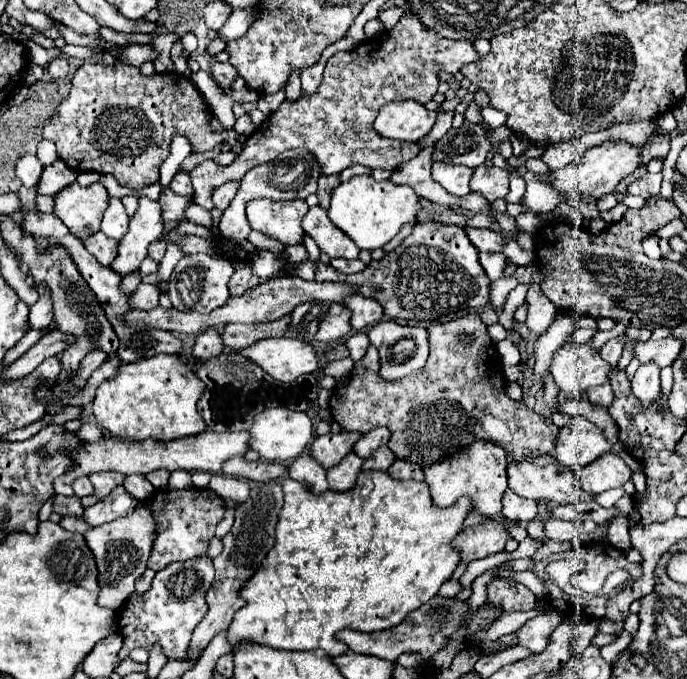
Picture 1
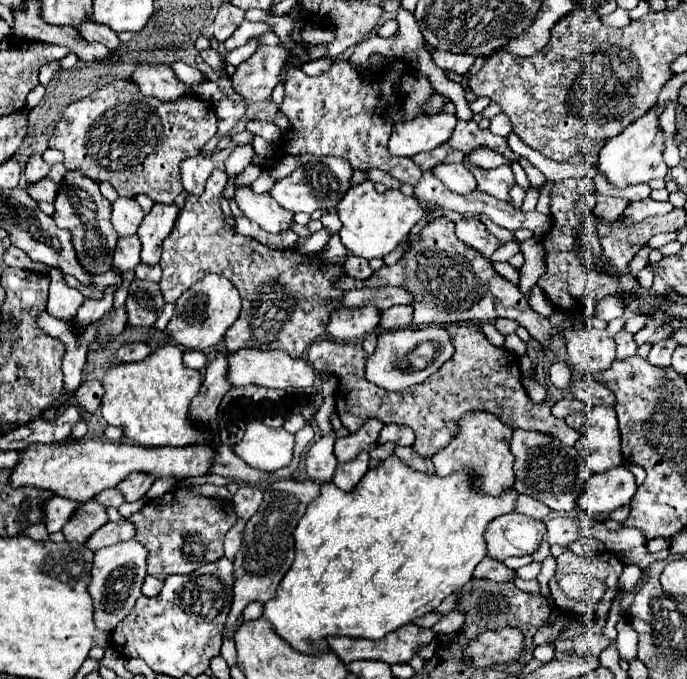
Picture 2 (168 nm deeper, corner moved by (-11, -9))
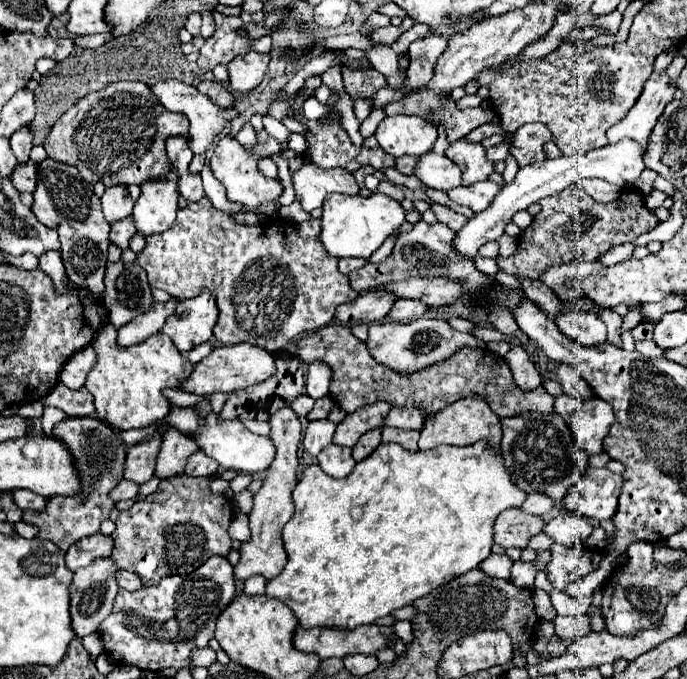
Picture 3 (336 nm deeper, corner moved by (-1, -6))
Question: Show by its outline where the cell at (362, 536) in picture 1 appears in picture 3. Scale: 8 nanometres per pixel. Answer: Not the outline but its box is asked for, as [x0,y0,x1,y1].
[265,443,525,629]

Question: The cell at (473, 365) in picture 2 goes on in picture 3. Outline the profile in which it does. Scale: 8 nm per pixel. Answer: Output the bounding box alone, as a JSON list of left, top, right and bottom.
[297,325,553,417]

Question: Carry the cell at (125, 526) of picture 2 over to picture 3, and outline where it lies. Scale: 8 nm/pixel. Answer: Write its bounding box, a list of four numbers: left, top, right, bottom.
[65,533,115,571]

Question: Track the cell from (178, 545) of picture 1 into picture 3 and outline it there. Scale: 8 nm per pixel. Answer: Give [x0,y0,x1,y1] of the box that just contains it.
[111,477,233,585]

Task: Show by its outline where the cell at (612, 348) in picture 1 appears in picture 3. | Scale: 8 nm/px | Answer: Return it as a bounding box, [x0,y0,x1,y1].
[599,311,623,347]

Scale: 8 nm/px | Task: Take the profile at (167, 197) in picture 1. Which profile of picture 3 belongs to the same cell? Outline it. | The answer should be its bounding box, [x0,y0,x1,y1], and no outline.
[137,197,357,353]

